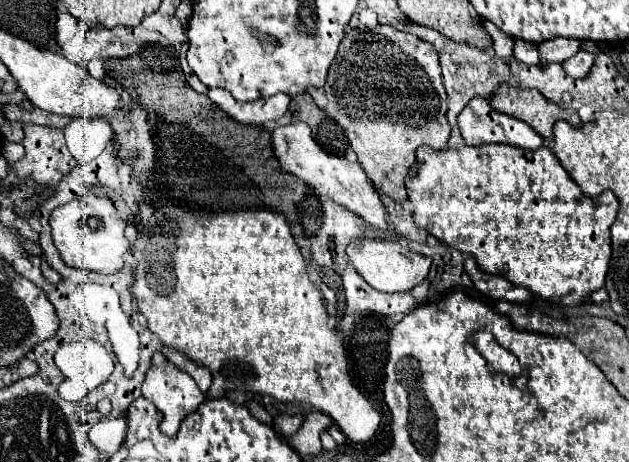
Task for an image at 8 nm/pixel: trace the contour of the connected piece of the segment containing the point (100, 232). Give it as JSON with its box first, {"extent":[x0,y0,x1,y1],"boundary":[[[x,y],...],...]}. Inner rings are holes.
{"extent":[50,194,132,276],"boundary":[[[86,194],[64,206],[58,206],[50,216],[52,240],[60,250],[62,260],[72,268],[84,268],[102,276],[112,276],[126,266],[126,256],[132,254],[132,244],[126,238],[126,222],[116,214],[110,198]]]}

